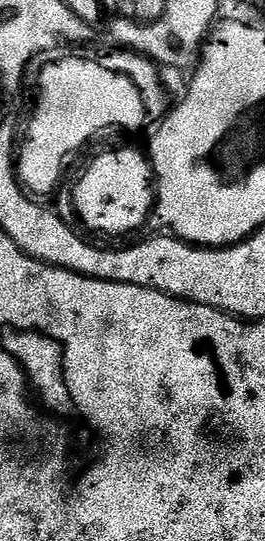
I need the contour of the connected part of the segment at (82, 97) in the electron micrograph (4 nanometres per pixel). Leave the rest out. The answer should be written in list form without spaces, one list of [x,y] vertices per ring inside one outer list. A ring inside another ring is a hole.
[[[84,58],[57,60],[44,65],[40,72],[45,76],[45,100],[35,100],[41,112],[31,112],[29,133],[17,156],[17,172],[27,187],[36,188],[37,195],[51,200],[58,195],[57,184],[53,182],[61,157],[85,140],[93,128],[109,124],[109,92],[117,92],[121,76],[109,70],[107,63],[97,68],[97,64],[89,64]]]

